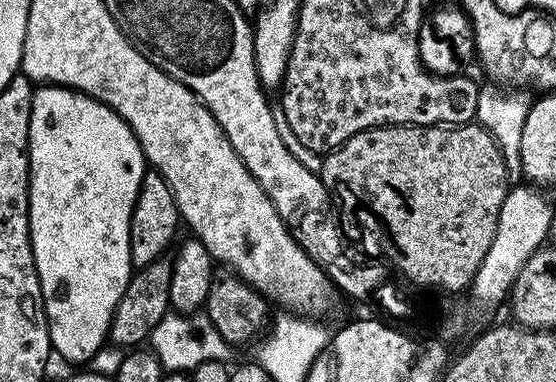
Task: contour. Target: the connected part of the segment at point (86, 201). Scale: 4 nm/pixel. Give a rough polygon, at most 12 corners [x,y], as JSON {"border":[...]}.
{"border":[[34,91],[29,233],[52,351],[106,343],[147,161],[118,112]]}

